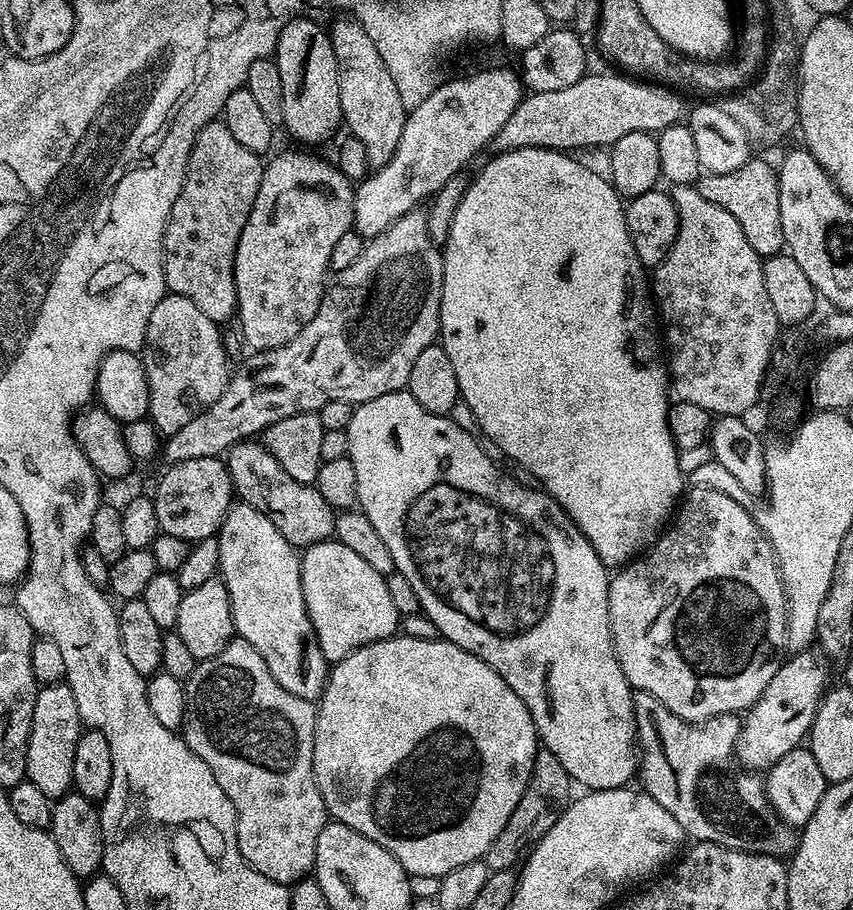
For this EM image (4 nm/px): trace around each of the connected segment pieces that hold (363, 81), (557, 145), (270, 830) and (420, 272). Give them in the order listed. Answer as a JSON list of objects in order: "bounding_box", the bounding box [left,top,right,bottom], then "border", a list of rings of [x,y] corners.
[{"bounding_box":[327,14,406,169],"border":[[[348,14],[340,15],[333,22],[332,28],[330,24],[327,34],[338,62],[343,123],[346,128],[348,124],[347,131],[351,135],[362,140],[369,165],[373,169],[381,168],[390,162],[394,150],[398,150],[398,138],[402,138],[406,109],[402,106],[398,86],[394,86],[394,78],[390,78],[390,70],[386,70],[386,62],[382,62],[382,54],[378,54],[378,46],[374,46],[370,34],[366,34],[359,20]]]},{"bounding_box":[491,74,686,153],"border":[[[585,74],[578,82],[574,82],[574,86],[566,86],[566,90],[550,90],[549,92],[532,92],[525,95],[520,101],[520,105],[514,110],[514,114],[510,114],[510,118],[506,118],[506,126],[495,129],[494,135],[491,137],[491,147],[497,153],[508,152],[511,148],[555,148],[557,150],[576,150],[572,148],[600,148],[610,146],[614,142],[618,142],[618,138],[622,138],[622,134],[634,134],[635,132],[651,132],[659,134],[664,128],[669,128],[671,124],[679,124],[685,119],[686,108],[684,112],[685,98],[679,91],[665,87],[663,84],[641,82],[636,78],[629,78],[624,74],[616,74],[620,76],[592,76]]]},{"bounding_box":[183,638,330,886],"border":[[[233,638],[214,658],[199,661],[183,686],[184,741],[210,766],[210,774],[218,778],[218,786],[222,786],[234,806],[242,858],[246,858],[258,874],[266,874],[266,878],[279,884],[291,886],[305,879],[316,867],[318,834],[322,834],[330,820],[312,765],[317,705],[298,698],[298,694],[290,694],[290,690],[282,690],[282,686],[274,682],[274,674],[270,674],[262,654],[258,654],[250,642],[239,638]]]},{"bounding_box":[162,211,444,464],"border":[[[423,211],[408,212],[382,234],[365,243],[362,254],[346,270],[335,273],[336,280],[327,285],[324,297],[310,322],[293,340],[269,352],[256,352],[231,373],[226,390],[211,408],[200,412],[182,430],[167,437],[162,456],[168,464],[190,462],[190,458],[223,457],[228,449],[249,438],[263,434],[272,424],[303,412],[319,413],[326,402],[365,404],[382,394],[407,389],[410,369],[426,346],[437,343],[440,334],[440,299],[444,257],[429,238]]]}]

